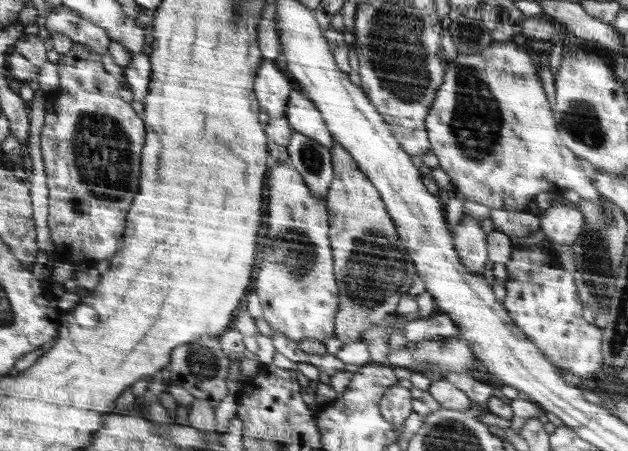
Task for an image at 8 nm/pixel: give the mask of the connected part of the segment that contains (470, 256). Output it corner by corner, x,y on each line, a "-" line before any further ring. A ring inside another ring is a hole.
465,215
453,230
453,239
461,262
474,273
483,272
487,262
488,244
485,244
485,234
479,226
479,221

